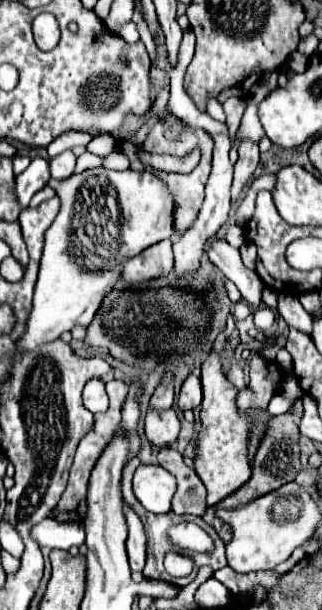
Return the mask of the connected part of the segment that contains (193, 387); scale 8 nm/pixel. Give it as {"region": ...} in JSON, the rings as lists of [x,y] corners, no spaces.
{"region":[[[188,375],[178,395],[178,409],[180,411],[196,409],[200,407],[200,403],[202,403],[202,383],[196,375]]]}

